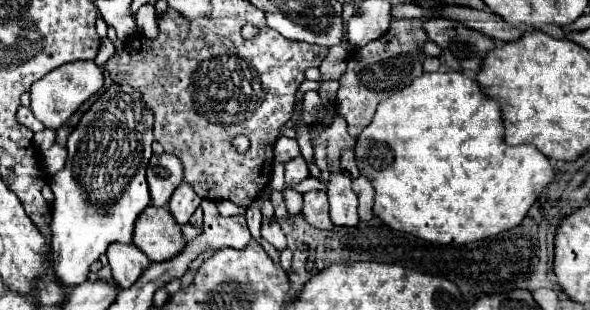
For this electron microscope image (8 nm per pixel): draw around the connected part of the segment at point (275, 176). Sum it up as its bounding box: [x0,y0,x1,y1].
[271,164,287,192]

